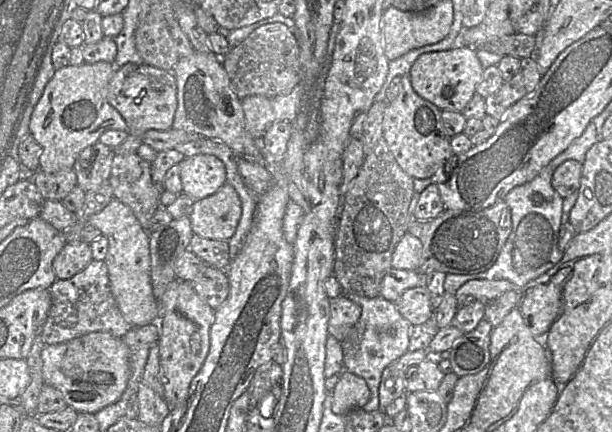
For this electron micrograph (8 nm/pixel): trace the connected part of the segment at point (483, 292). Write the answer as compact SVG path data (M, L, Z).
M476 279L469 280L464 283L455 293L457 299L457 310L463 307L463 300L466 295L474 296L477 301L483 304L495 300L502 294L508 291L516 291L516 287L513 283L508 280L487 280L487 279Z

